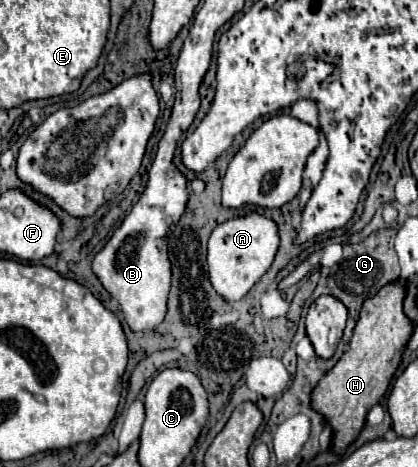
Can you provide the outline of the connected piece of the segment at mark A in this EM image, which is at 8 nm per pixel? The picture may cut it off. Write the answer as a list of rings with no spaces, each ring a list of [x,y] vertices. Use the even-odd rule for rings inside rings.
[[[256,211],[220,223],[212,231],[208,241],[208,267],[210,267],[212,287],[216,287],[216,293],[232,301],[242,299],[272,265],[278,243],[280,243],[278,225]]]

